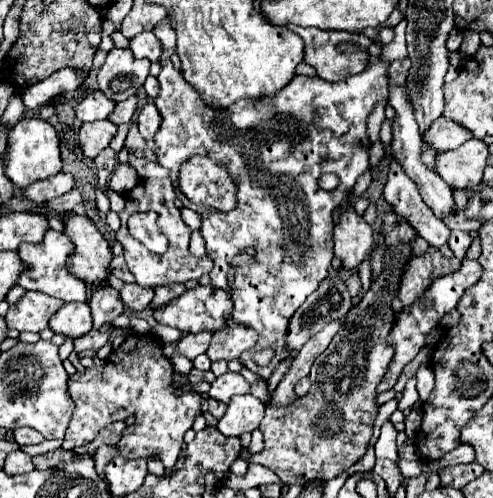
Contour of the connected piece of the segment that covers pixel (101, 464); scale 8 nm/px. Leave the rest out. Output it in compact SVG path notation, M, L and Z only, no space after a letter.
M100 446L98 448L98 452L94 454L94 462L96 462L96 470L98 470L98 474L102 476L102 480L106 480L106 476L104 476L104 468L106 468L106 464L114 458L118 454L118 448L116 446Z

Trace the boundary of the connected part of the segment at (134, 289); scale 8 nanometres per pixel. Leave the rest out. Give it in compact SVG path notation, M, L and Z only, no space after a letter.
M124 284L124 288L120 290L120 296L124 300L124 306L132 312L142 312L144 308L148 308L148 304L154 298L154 290L146 290L140 288L138 284Z

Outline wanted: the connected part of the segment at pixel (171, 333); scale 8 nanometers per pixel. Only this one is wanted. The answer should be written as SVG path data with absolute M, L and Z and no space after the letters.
M157 324L151 331L158 336L162 343L178 342L181 339L181 332L178 329L166 325Z

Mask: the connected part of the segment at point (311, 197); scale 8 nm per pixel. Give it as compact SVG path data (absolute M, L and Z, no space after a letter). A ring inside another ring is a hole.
M374 56L368 62L368 68L362 74L350 76L340 82L326 82L318 76L296 76L286 88L282 88L280 94L264 100L242 100L234 104L228 110L214 110L204 104L204 100L190 88L190 84L184 80L182 72L178 72L174 66L168 72L160 72L160 96L156 98L156 108L162 114L162 126L156 132L154 140L160 146L158 150L158 162L160 166L168 168L172 174L172 183L177 190L177 197L184 207L196 210L202 214L202 236L206 240L206 254L214 260L214 268L210 272L212 284L216 288L228 290L226 274L230 270L230 262L234 256L241 254L243 247L255 248L257 260L250 266L238 266L236 278L230 284L230 294L234 300L234 320L254 328L260 334L260 340L254 350L244 352L240 360L256 374L270 378L274 368L282 358L288 356L284 348L284 330L287 329L290 318L296 308L304 303L304 300L314 292L319 280L328 276L332 254L332 210L340 206L340 202L346 198L346 194L356 184L358 176L362 176L368 170L368 146L370 138L366 132L366 120L372 114L374 106L388 98L388 64L380 56ZM192 156L210 156L218 164L222 164L228 174L234 178L237 193L237 205L232 212L220 212L216 208L200 208L192 203L179 190L180 168L188 162ZM322 172L332 172L340 178L340 184L336 190L326 192L318 186L318 178ZM264 348L274 348L274 358L268 366L258 366L252 362L252 354L260 352Z

